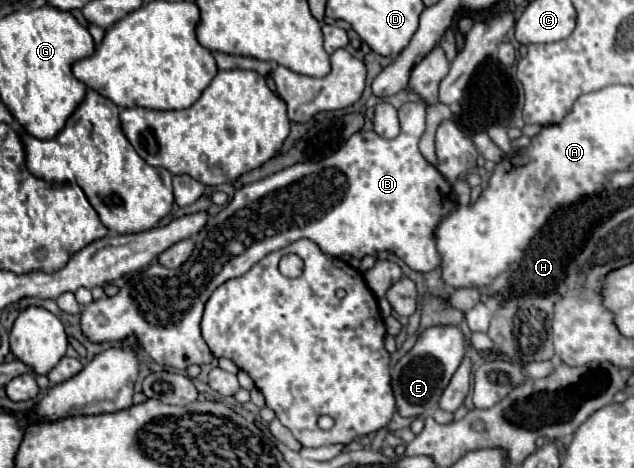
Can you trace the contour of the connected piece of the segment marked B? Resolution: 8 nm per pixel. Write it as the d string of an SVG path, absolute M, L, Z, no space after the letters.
M422 99L416 103L404 103L400 107L400 135L394 139L378 137L374 131L358 131L336 153L318 163L296 163L270 177L244 185L216 217L206 221L202 231L194 237L196 249L192 257L180 269L174 271L160 263L152 263L148 269L134 275L116 297L98 299L86 305L80 313L84 335L94 343L136 337L154 361L174 369L186 369L194 363L210 363L214 355L200 335L200 319L208 297L228 279L244 275L268 253L304 237L312 239L324 253L334 257L350 255L362 259L364 255L376 255L378 251L392 251L414 271L428 273L438 269L440 253L436 249L434 233L438 223L458 207L458 201L452 185L418 151L420 137L426 129L426 107L426 101Z

